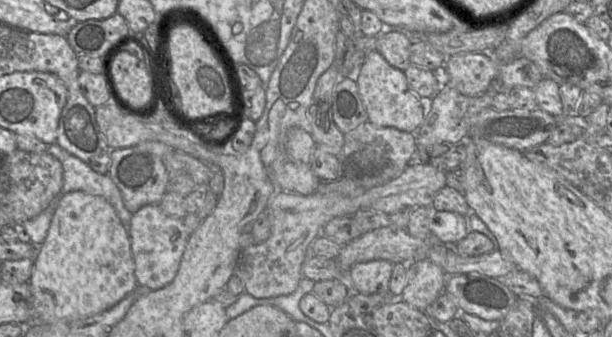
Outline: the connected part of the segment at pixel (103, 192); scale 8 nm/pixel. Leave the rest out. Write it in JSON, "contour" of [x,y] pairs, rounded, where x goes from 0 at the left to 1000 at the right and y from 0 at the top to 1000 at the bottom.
{"contour":[[[93,424],[80,427],[77,451],[92,466],[103,496],[103,549],[98,579],[119,567],[137,567],[168,585],[185,611],[211,688],[217,635],[204,617],[196,564],[176,516],[155,510],[144,487]]]}

